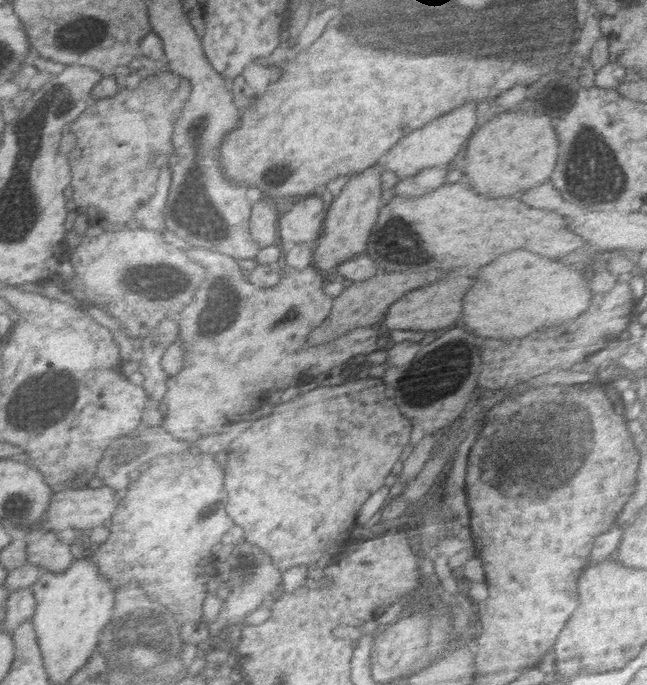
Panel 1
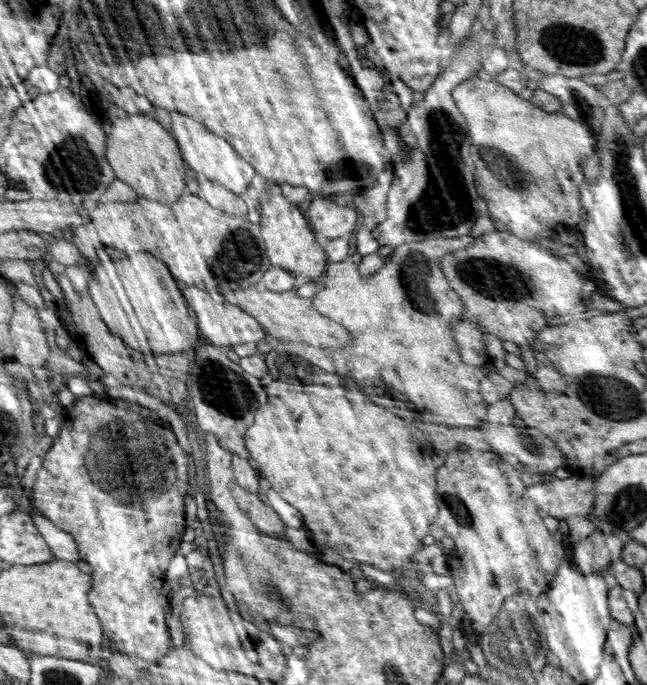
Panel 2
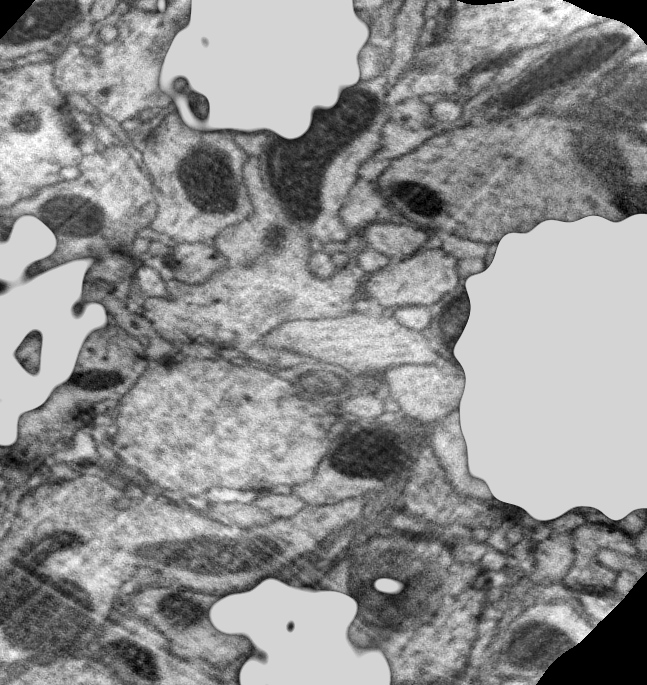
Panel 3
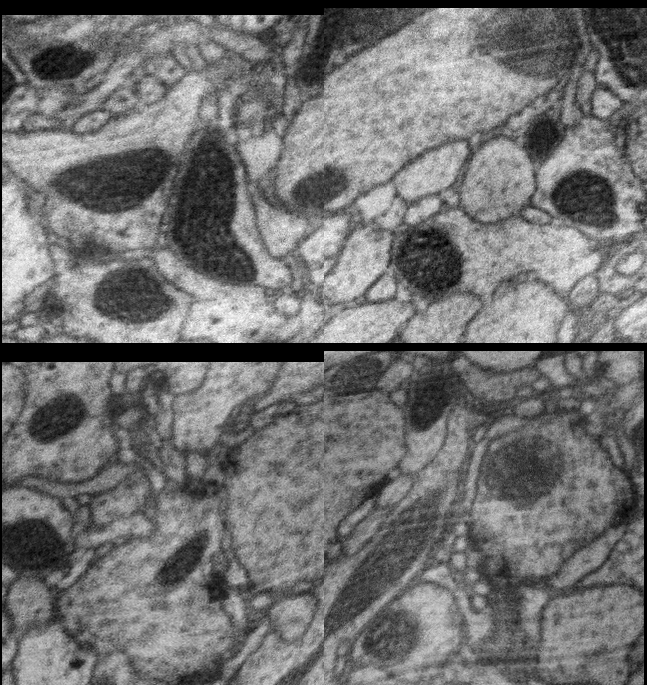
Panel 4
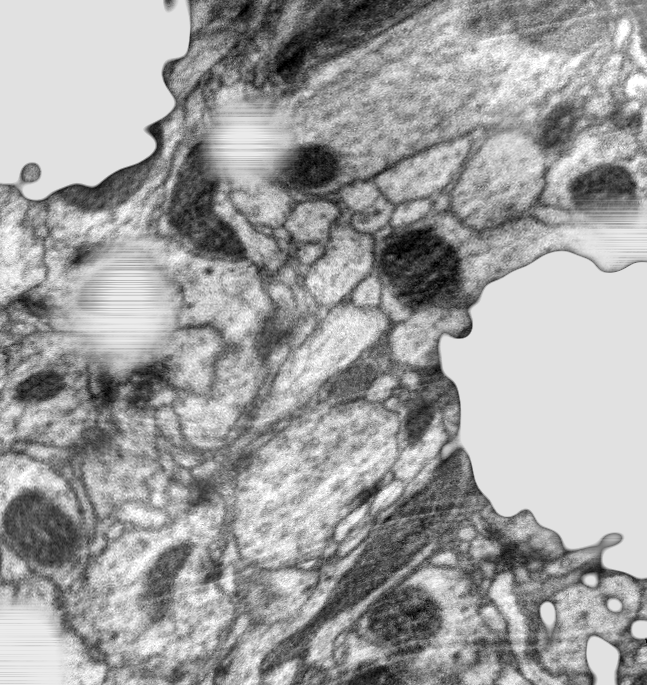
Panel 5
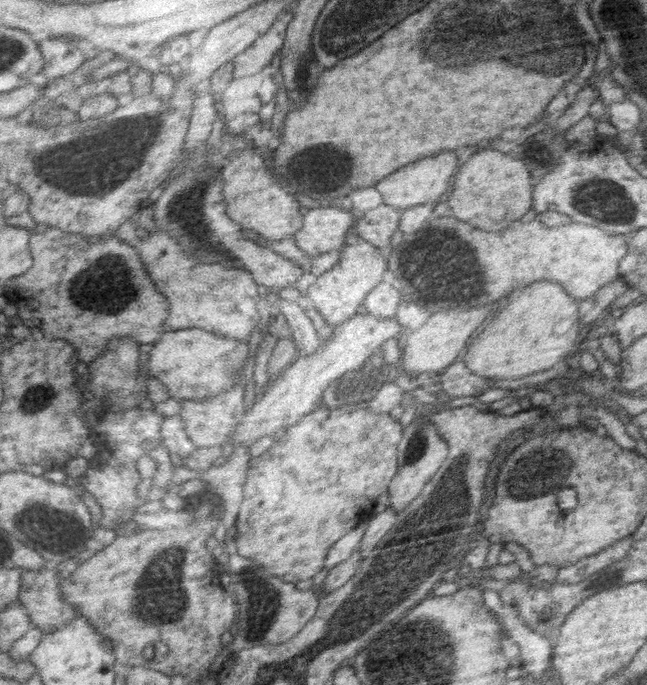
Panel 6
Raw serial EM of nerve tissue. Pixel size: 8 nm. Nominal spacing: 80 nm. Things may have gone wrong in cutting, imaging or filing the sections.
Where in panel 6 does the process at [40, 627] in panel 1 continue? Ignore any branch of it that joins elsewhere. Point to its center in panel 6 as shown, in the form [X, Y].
[76, 667]

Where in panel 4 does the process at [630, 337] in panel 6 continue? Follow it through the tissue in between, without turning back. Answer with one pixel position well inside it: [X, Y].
[641, 322]

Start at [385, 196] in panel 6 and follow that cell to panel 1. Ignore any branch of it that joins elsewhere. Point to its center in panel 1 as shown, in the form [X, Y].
[434, 144]

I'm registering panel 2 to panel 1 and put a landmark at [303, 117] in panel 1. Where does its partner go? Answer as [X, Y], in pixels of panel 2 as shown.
[332, 120]

